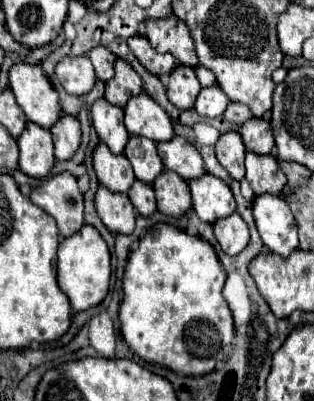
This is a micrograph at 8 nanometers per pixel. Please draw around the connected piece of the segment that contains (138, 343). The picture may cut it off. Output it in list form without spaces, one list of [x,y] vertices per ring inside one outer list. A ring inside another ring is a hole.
[[[156,224],[132,250],[124,272],[124,300],[120,306],[122,336],[132,352],[142,360],[170,368],[182,376],[204,376],[216,368],[226,356],[226,348],[234,340],[234,320],[228,308],[222,288],[226,272],[222,270],[218,256],[210,242],[198,236],[190,236],[168,224]]]

